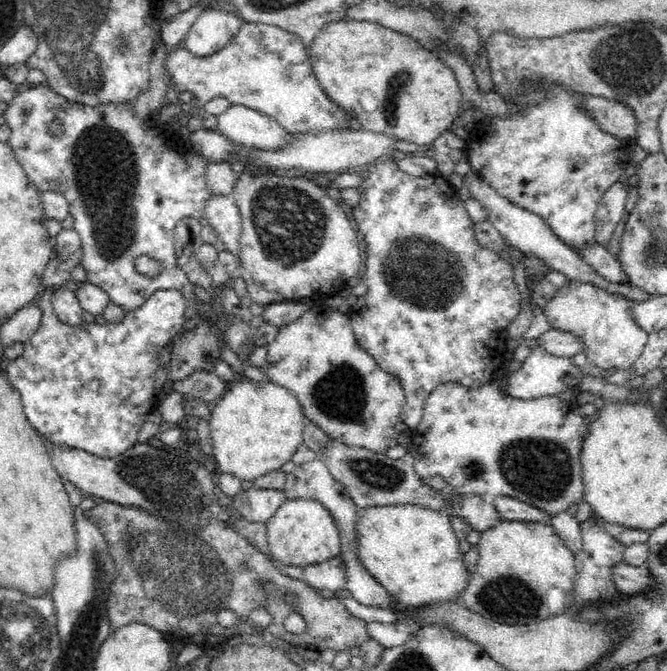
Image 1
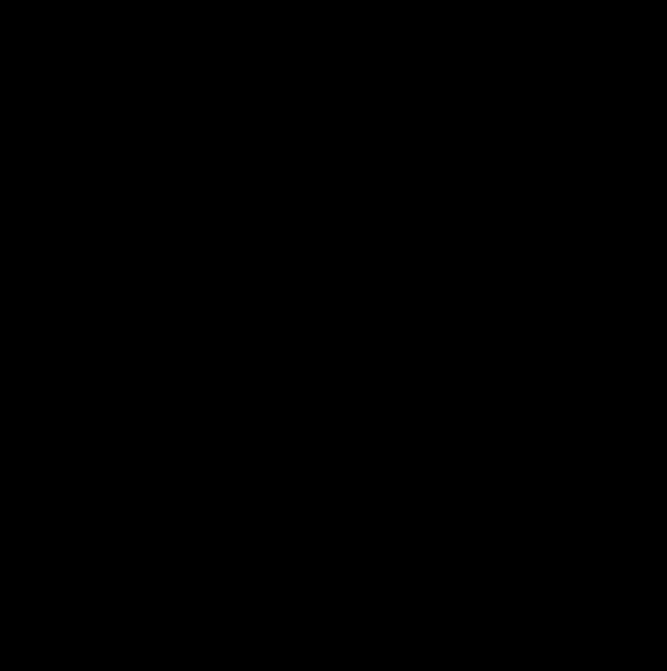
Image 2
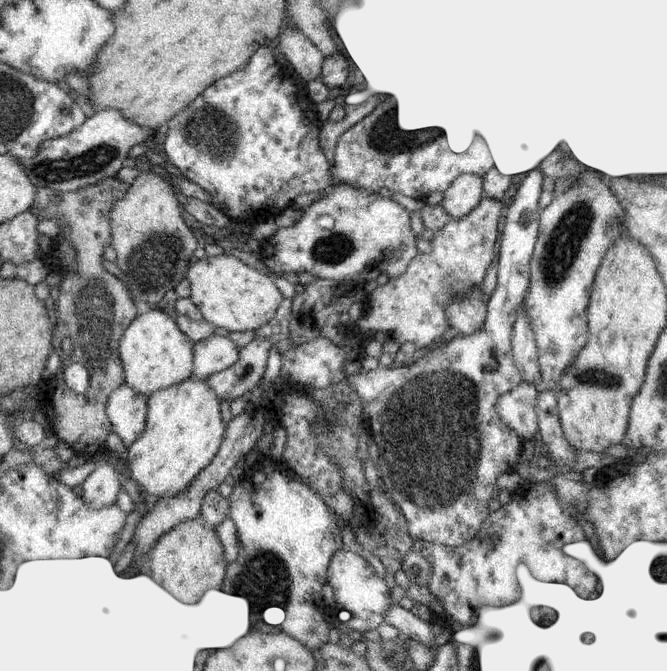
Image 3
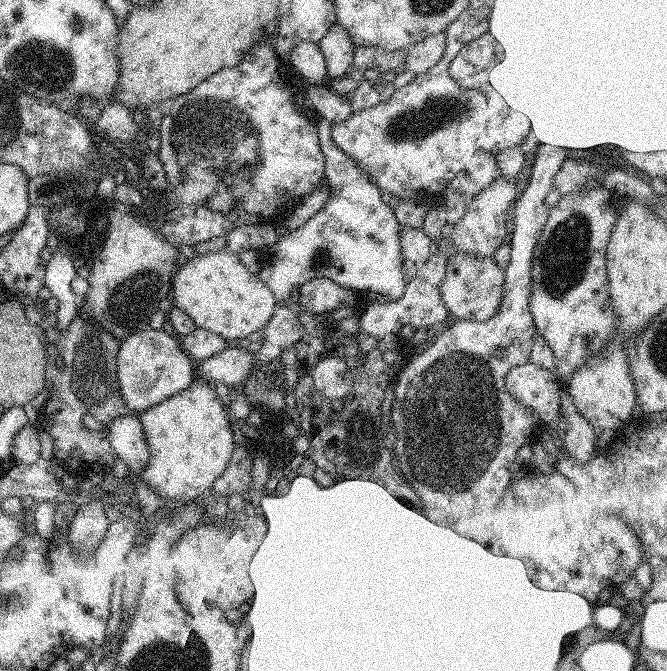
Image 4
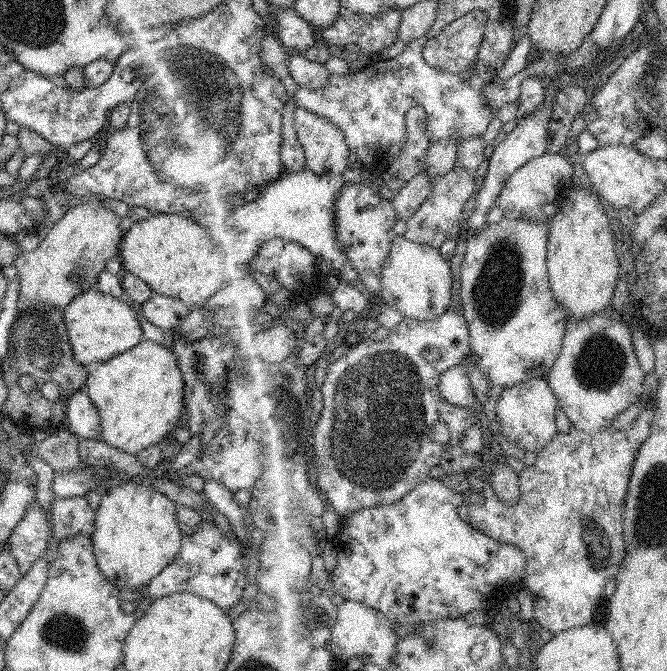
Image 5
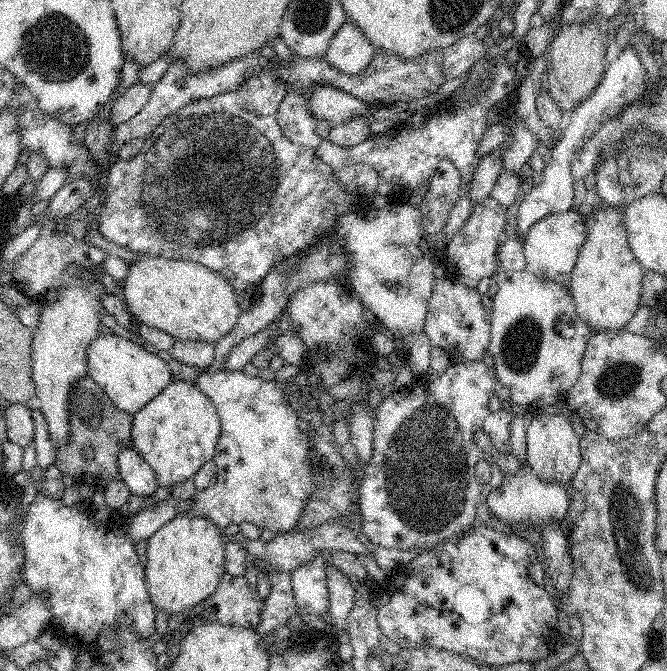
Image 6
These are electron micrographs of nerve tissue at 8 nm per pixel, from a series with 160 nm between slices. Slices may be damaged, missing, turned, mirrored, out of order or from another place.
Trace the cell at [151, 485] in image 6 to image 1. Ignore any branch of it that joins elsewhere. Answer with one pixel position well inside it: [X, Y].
[331, 576]

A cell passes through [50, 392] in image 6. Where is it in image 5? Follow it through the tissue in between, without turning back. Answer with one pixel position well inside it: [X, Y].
[75, 248]

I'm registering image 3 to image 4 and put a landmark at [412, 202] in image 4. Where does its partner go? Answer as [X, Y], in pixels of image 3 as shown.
[417, 195]

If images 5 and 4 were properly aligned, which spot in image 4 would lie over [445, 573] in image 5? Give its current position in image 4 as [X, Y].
[554, 570]

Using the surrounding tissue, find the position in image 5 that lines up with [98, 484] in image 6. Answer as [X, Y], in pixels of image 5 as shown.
[51, 432]

